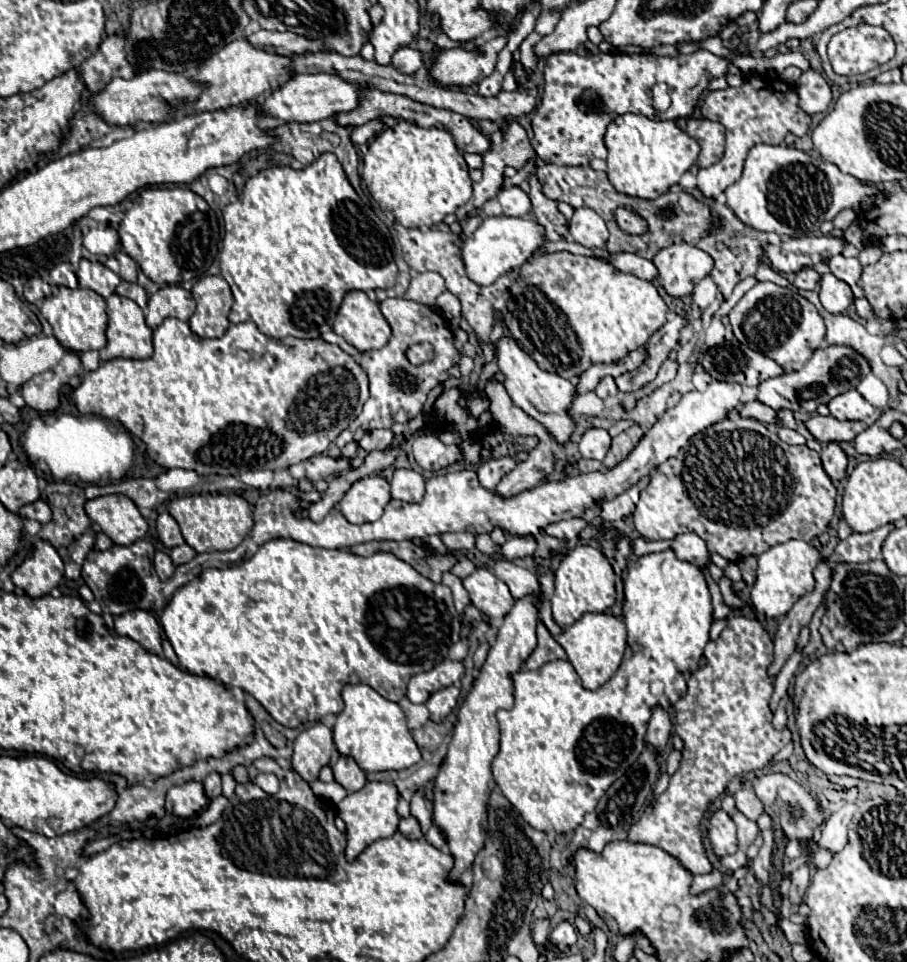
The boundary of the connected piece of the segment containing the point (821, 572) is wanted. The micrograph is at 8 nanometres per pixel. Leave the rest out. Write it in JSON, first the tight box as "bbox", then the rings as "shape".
{"bbox":[768,561,830,679],"shape":[[[822,561],[816,567],[814,577],[816,577],[814,593],[808,593],[802,599],[798,599],[794,603],[794,607],[778,623],[778,631],[776,631],[776,637],[774,637],[774,661],[768,667],[768,675],[772,679],[786,665],[788,657],[796,651],[796,641],[798,641],[801,628],[809,625],[812,613],[822,603],[826,589],[830,587],[830,567],[828,567],[826,561]]]}

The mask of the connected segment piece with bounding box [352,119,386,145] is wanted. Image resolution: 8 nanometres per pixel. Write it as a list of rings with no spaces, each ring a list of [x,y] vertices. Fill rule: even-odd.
[[[374,119],[374,121],[370,121],[370,123],[362,125],[362,127],[356,127],[356,129],[352,131],[352,143],[354,143],[354,145],[364,145],[364,143],[368,143],[370,139],[374,139],[384,127],[386,127],[386,125],[384,125],[382,121],[378,121],[378,119]]]

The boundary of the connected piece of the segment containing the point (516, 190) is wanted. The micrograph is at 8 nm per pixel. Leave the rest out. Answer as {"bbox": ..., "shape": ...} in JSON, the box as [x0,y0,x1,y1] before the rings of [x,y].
{"bbox":[498,185,532,217],"shape":[[[516,185],[500,189],[498,201],[502,205],[504,215],[508,215],[508,217],[524,217],[532,211],[532,203],[530,203],[528,195]]]}

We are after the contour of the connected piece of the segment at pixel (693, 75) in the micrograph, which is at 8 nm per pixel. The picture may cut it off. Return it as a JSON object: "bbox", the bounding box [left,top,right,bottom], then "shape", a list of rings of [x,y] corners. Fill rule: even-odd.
{"bbox":[532,49,726,165],"shape":[[[704,49],[690,55],[680,53],[676,57],[656,57],[650,53],[598,53],[592,57],[580,57],[578,53],[552,53],[544,61],[546,85],[532,117],[532,147],[540,159],[554,165],[588,165],[590,155],[606,159],[604,133],[616,115],[640,113],[650,119],[688,117],[708,81],[722,77],[726,67],[726,59]],[[648,77],[668,85],[672,105],[666,113],[652,109],[650,85],[646,83]]]}

